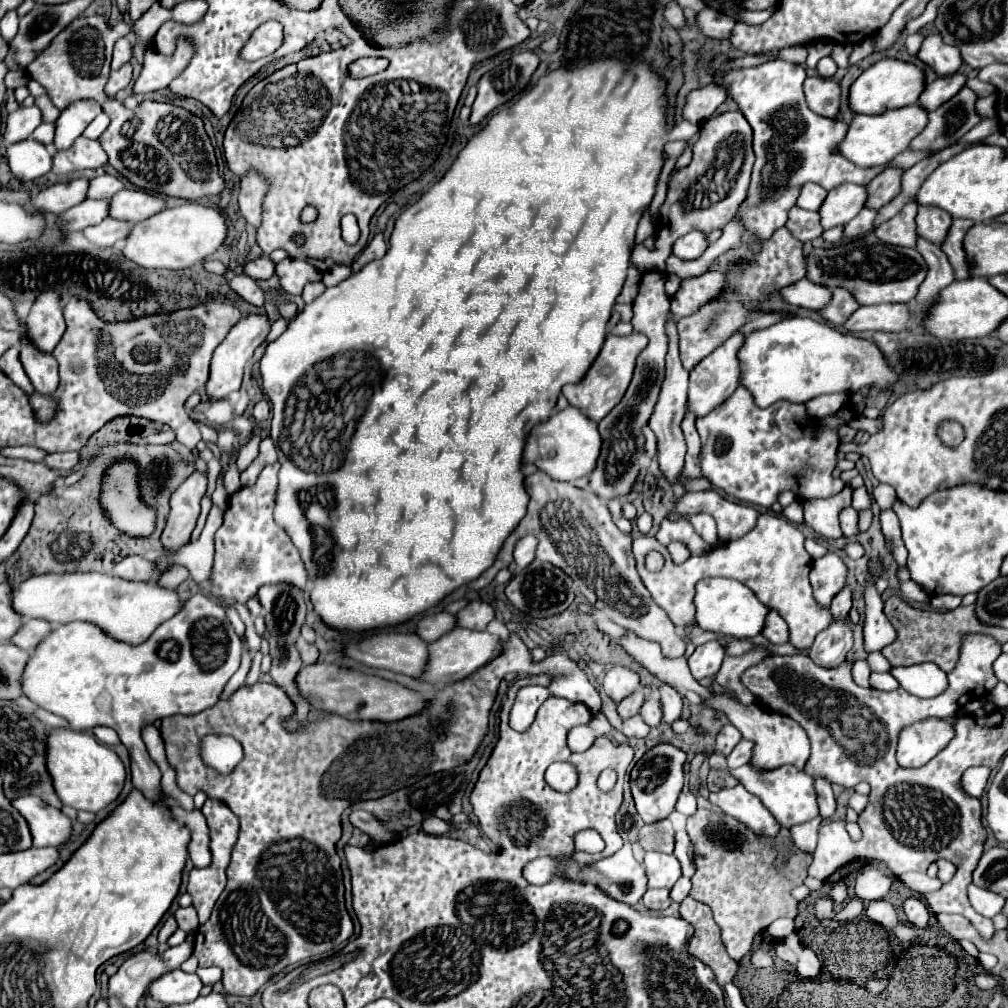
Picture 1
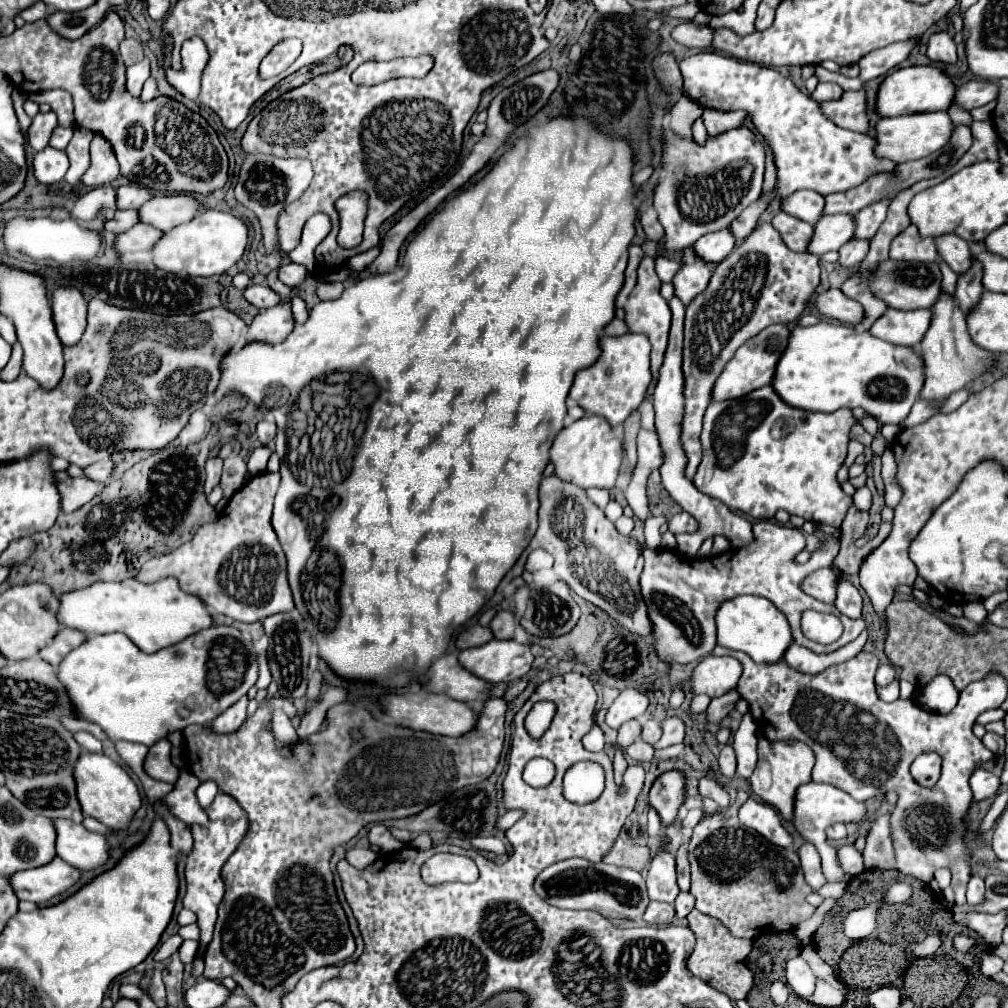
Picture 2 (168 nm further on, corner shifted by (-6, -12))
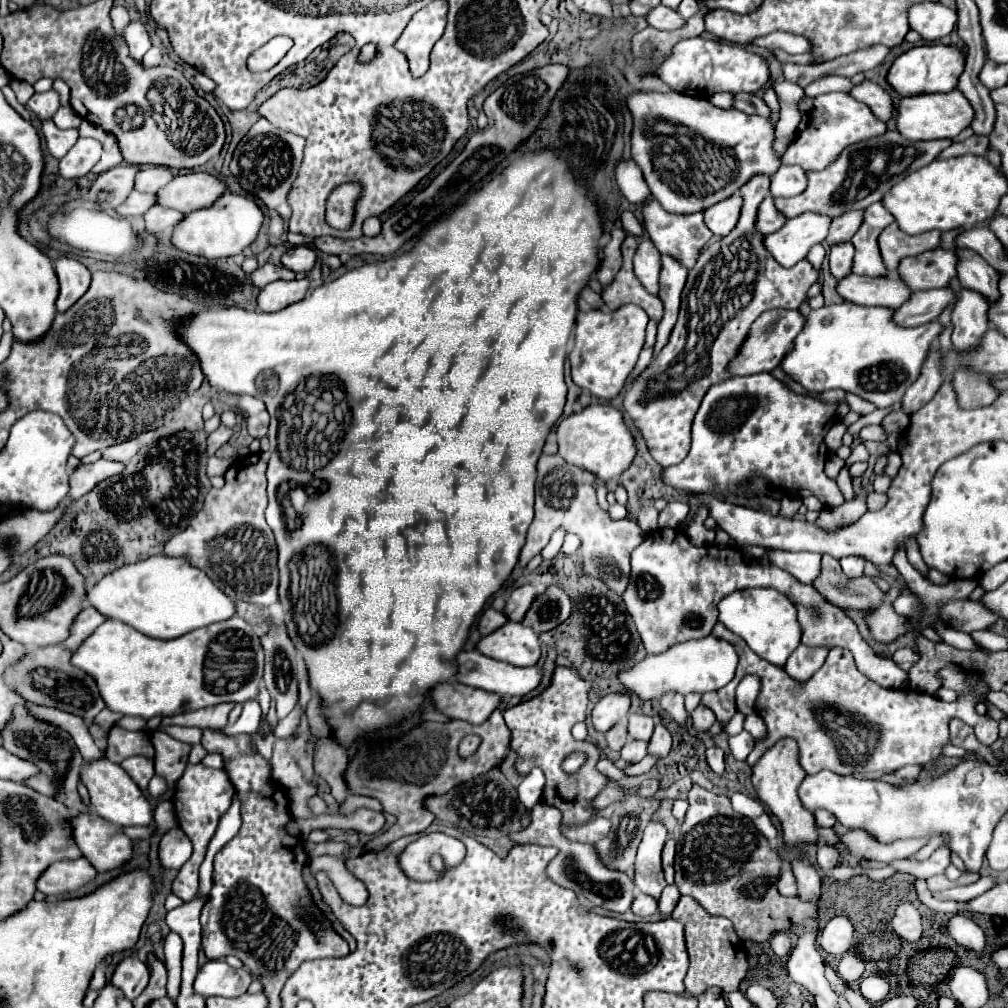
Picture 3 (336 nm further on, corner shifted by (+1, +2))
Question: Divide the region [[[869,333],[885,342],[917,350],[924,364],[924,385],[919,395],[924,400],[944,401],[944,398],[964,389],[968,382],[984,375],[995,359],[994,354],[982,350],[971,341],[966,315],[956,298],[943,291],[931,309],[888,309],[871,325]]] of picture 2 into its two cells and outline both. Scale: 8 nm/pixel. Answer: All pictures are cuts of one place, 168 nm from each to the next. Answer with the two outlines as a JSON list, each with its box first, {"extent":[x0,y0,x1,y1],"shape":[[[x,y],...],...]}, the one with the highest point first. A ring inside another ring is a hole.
[{"extent":[917,291,995,402],"shape":[[[941,291],[937,302],[931,307],[931,312],[929,329],[917,347],[917,353],[924,364],[924,385],[919,397],[938,402],[964,389],[967,383],[974,381],[976,377],[984,375],[992,365],[995,356],[971,341],[966,325],[966,315],[961,311],[953,295]]]},{"extent":[869,309,931,350],"shape":[[[888,309],[871,325],[869,333],[885,342],[917,350],[929,329],[931,317],[931,309]]]}]

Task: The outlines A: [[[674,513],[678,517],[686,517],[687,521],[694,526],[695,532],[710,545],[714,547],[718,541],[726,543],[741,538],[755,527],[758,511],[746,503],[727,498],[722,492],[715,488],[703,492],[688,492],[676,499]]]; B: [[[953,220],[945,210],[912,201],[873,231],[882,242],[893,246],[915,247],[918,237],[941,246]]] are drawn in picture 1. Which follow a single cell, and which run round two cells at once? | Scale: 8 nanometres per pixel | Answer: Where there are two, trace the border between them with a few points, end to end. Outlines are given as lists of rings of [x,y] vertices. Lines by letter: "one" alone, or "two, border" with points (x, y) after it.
A: two, border (686, 517), (697, 512), (708, 513), (715, 523), (718, 540)
B: two, border (918, 205), (914, 219), (918, 236)

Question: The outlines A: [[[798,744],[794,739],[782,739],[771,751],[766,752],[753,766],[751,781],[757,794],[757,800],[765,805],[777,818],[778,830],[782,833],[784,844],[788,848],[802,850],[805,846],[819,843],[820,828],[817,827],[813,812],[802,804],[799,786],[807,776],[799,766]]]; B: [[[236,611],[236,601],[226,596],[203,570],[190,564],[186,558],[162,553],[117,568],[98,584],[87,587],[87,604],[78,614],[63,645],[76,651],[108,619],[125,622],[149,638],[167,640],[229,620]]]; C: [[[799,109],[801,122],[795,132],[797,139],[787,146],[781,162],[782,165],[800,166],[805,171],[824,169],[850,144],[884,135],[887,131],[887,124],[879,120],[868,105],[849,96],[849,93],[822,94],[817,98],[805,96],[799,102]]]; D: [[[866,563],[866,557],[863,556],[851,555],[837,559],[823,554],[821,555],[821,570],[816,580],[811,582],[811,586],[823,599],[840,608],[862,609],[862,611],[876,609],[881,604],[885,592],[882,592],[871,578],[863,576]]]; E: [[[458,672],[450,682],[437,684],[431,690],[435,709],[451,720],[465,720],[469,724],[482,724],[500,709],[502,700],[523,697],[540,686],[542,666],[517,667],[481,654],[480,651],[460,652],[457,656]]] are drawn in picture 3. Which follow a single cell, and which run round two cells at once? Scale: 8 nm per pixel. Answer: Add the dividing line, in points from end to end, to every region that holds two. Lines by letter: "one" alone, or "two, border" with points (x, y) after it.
A: one
B: two, border (87, 604), (92, 604), (109, 618)
C: one
D: two, border (839, 559), (839, 566), (847, 576), (863, 576)
E: two, border (455, 678), (461, 683), (487, 691), (494, 691), (504, 699)

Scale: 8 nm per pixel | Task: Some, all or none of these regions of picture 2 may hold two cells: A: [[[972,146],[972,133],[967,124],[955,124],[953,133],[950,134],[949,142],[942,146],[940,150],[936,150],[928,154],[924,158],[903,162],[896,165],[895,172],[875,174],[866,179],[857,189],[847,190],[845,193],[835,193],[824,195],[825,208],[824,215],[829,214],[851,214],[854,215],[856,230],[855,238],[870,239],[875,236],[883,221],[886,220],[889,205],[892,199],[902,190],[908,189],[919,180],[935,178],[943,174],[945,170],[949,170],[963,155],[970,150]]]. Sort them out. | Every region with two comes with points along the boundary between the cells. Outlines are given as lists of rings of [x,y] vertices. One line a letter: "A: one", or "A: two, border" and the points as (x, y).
A: two, border (891, 199), (885, 197), (873, 201), (861, 208), (855, 215)

